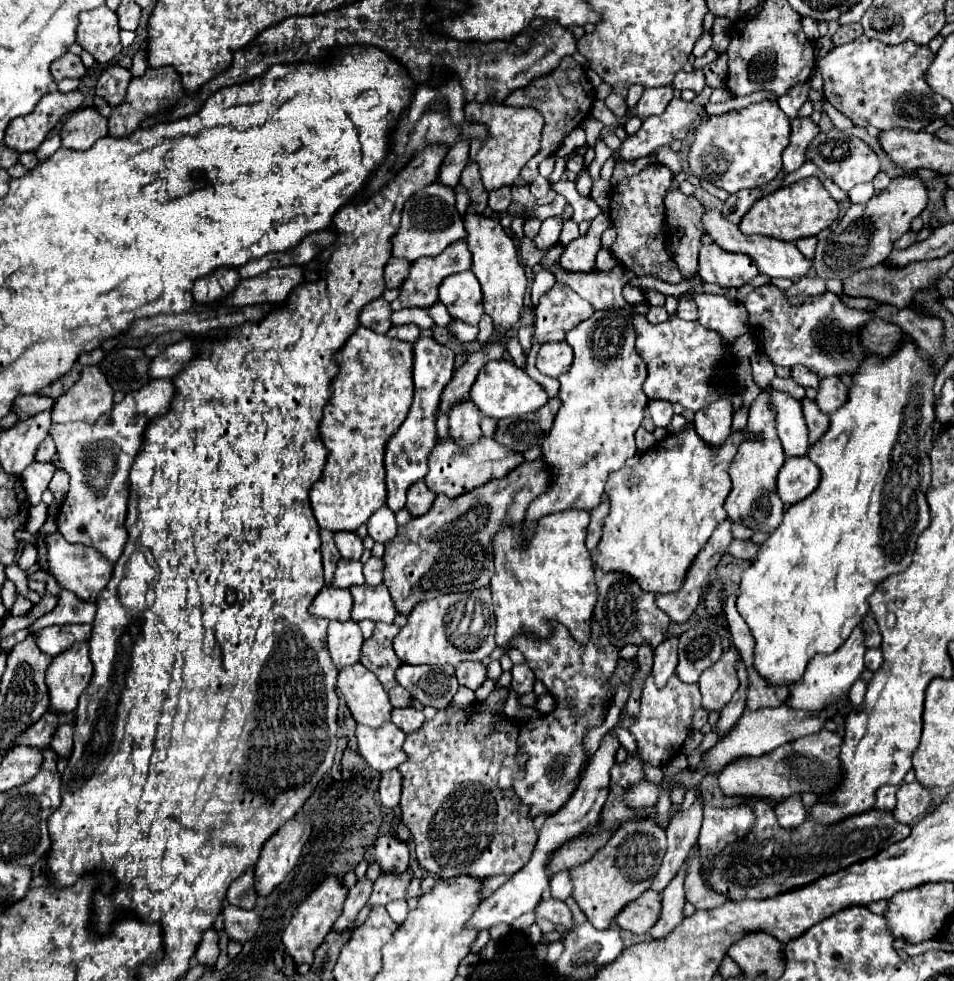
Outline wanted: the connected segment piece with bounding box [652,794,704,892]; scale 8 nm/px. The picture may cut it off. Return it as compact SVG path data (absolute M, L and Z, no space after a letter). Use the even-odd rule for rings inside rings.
M698 794L694 804L688 810L672 816L672 820L668 822L668 826L666 826L668 852L652 882L652 890L662 892L670 884L672 876L676 876L676 872L682 866L688 852L692 850L692 846L698 838L700 826L702 826L702 808L704 808L704 798Z

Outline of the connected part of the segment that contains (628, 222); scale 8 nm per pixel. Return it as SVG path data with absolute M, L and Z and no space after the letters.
M658 164L642 170L640 174L622 180L620 186L628 186L628 190L614 190L610 200L610 216L612 224L616 228L616 240L610 248L610 252L630 270L636 272L636 276L650 274L658 276L670 284L678 284L682 280L672 256L666 252L666 224L664 224L664 194L670 188L672 182L670 168Z

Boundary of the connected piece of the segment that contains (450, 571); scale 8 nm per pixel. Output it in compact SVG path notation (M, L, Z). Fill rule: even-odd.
M542 460L524 462L504 478L486 482L464 496L456 496L456 500L436 496L424 516L398 526L396 536L388 540L384 552L384 584L398 612L408 616L422 600L488 588L492 578L492 540L504 528L520 526L528 504L546 488L548 474Z

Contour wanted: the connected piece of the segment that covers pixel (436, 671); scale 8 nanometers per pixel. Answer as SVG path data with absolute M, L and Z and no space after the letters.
M402 664L396 670L396 680L412 694L412 698L434 708L446 708L458 690L454 666Z

